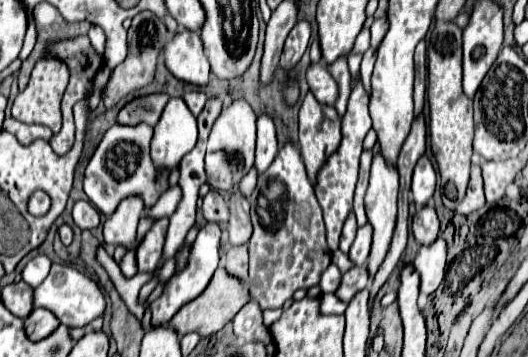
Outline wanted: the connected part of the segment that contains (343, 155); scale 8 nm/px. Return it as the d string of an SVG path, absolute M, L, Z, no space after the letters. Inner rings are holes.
M357 85L349 97L347 103L347 111L343 115L343 123L341 123L341 131L343 131L343 139L341 145L337 147L337 151L325 161L325 165L319 169L317 173L317 181L315 181L315 193L319 199L319 205L323 209L323 217L325 217L325 225L327 225L327 243L329 249L339 249L339 237L341 237L341 229L343 223L353 207L353 193L355 193L355 185L357 185L357 177L359 177L359 157L363 151L363 139L367 135L367 131L371 129L371 115L369 115L369 97L363 89L363 85Z

